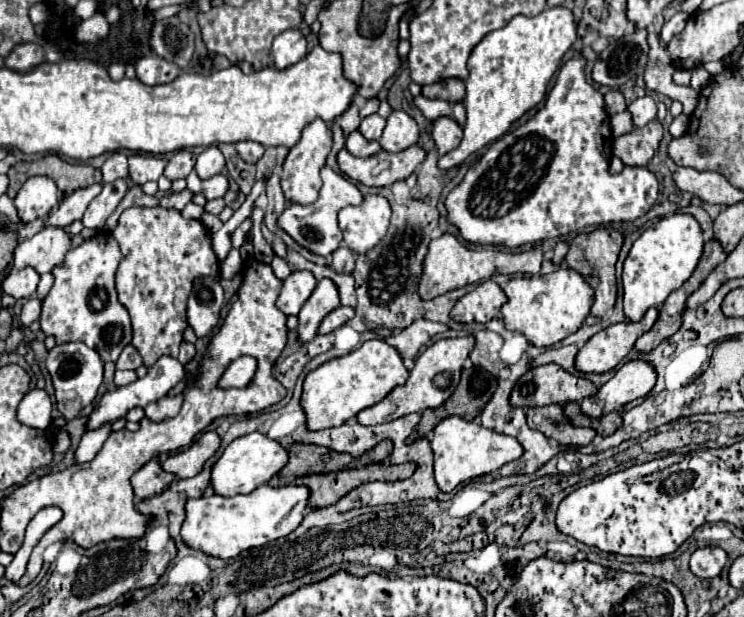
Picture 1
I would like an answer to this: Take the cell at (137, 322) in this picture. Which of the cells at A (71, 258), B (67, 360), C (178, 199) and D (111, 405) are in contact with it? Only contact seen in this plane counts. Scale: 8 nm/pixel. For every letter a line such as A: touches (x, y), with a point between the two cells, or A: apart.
A: touches (116, 288)
B: apart
C: touches (169, 208)
D: touches (160, 357)

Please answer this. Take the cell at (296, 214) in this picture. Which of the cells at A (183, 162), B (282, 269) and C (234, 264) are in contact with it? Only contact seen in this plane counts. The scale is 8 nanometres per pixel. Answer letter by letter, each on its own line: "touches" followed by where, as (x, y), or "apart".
A: apart
B: apart
C: apart

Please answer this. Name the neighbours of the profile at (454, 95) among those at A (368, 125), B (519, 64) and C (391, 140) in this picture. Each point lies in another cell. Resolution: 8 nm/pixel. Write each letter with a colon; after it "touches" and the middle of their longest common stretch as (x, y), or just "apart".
A: apart
B: touches (465, 90)
C: apart

